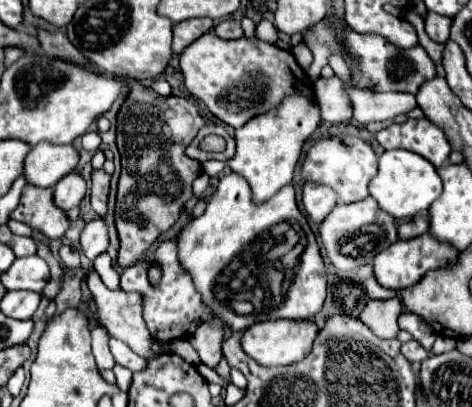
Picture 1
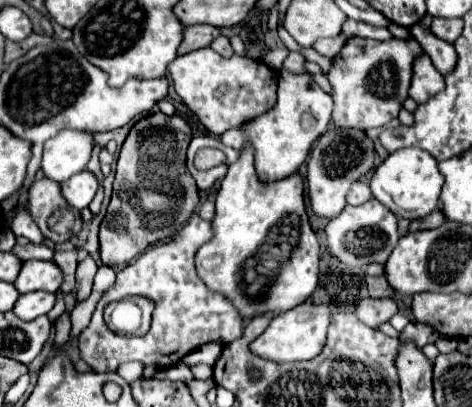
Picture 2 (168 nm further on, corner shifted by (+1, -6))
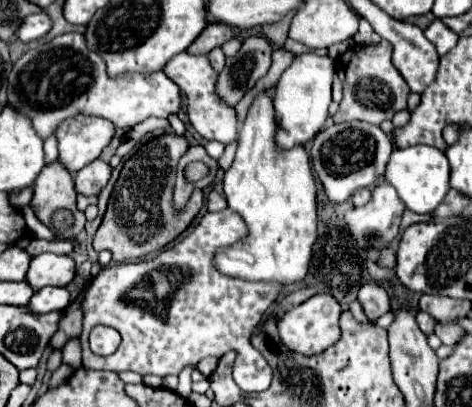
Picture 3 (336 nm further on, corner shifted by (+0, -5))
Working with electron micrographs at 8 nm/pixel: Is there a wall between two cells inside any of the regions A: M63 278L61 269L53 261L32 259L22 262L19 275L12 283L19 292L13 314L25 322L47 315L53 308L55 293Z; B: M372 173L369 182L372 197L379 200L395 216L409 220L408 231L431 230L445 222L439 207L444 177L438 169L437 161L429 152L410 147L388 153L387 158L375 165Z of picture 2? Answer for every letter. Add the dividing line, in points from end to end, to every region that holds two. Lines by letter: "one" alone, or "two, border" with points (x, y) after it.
A: two, border (54, 293), (38, 290), (19, 295)
B: two, border (438, 207), (435, 207), (426, 215), (410, 221)

